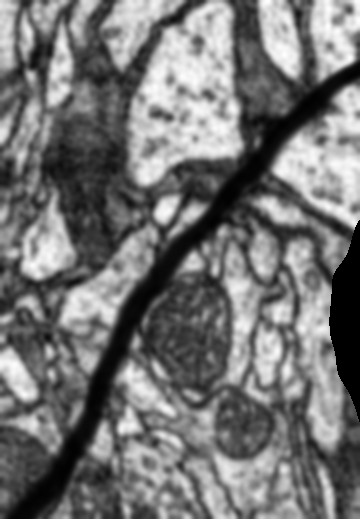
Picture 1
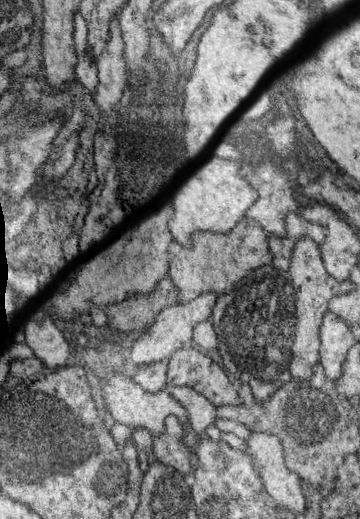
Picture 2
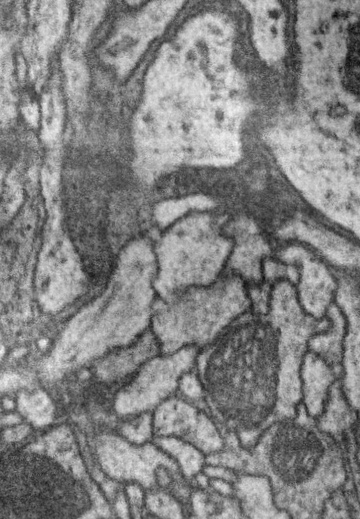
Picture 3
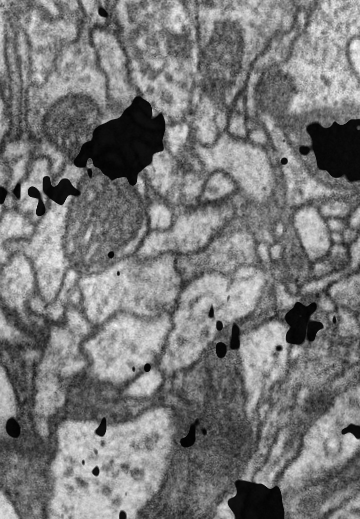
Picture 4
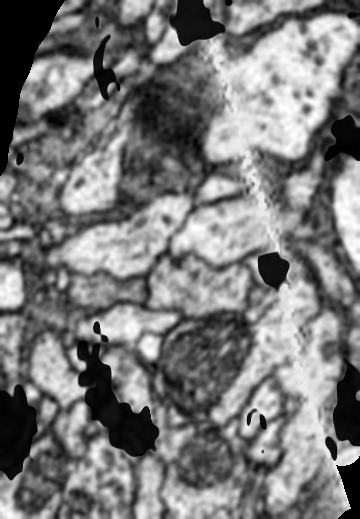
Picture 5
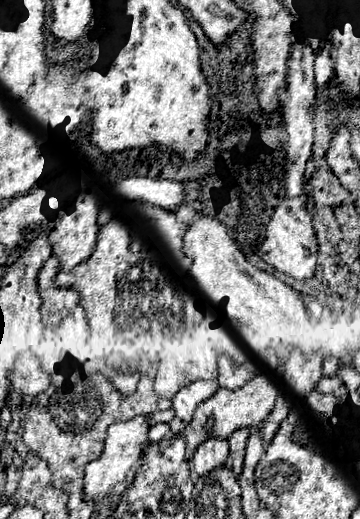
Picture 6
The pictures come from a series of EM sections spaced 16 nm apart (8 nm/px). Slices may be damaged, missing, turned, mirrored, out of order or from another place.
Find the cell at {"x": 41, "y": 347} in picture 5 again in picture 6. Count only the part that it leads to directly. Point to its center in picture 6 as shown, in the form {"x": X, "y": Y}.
{"x": 246, "y": 408}

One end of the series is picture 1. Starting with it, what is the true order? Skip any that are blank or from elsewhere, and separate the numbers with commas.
1, 4, 5, 2, 3, 6

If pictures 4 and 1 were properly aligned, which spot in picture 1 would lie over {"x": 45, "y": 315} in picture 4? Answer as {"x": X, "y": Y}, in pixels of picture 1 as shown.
{"x": 233, "y": 227}

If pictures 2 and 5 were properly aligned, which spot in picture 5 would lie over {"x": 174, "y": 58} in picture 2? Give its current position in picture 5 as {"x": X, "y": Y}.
{"x": 228, "y": 37}

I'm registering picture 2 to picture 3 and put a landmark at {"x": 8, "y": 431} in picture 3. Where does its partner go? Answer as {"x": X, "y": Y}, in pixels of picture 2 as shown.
{"x": 16, "y": 365}

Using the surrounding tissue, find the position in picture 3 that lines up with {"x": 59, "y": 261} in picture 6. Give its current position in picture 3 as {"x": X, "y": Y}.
{"x": 327, "y": 309}

